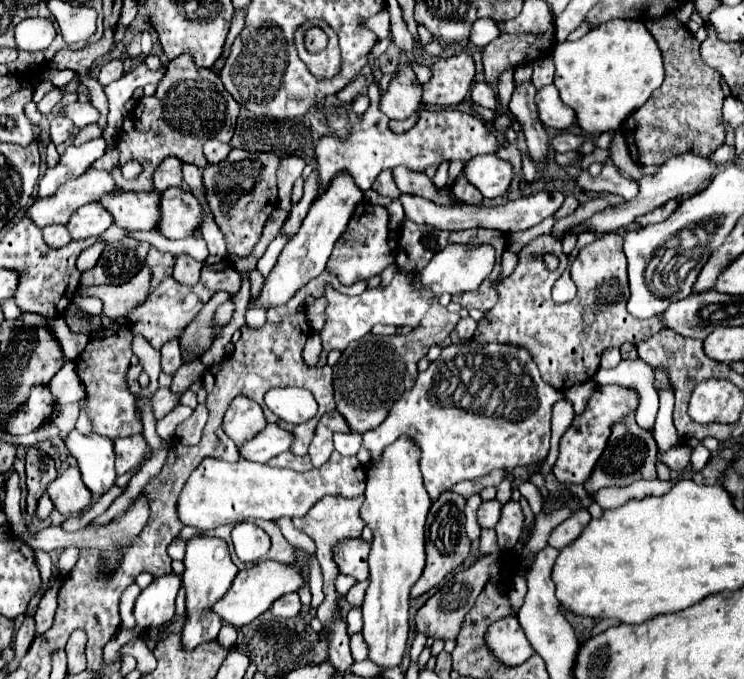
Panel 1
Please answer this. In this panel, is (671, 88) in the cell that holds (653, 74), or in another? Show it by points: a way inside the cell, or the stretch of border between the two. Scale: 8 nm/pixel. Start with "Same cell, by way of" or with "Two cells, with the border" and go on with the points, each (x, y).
Two cells, with the border (635, 110), (641, 108), (649, 100), (651, 94), (661, 86), (665, 79), (661, 50), (659, 50), (659, 45), (655, 42), (655, 38), (651, 35)

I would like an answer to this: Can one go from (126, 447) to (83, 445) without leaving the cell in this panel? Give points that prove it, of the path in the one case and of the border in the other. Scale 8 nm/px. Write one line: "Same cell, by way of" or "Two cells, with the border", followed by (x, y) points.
Two cells, with the border (114, 439), (114, 465), (118, 476)

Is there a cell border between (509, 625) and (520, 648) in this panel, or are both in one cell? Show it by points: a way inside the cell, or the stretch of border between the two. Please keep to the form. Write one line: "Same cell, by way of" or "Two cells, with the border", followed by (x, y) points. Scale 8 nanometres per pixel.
Same cell, by way of (513, 637)

